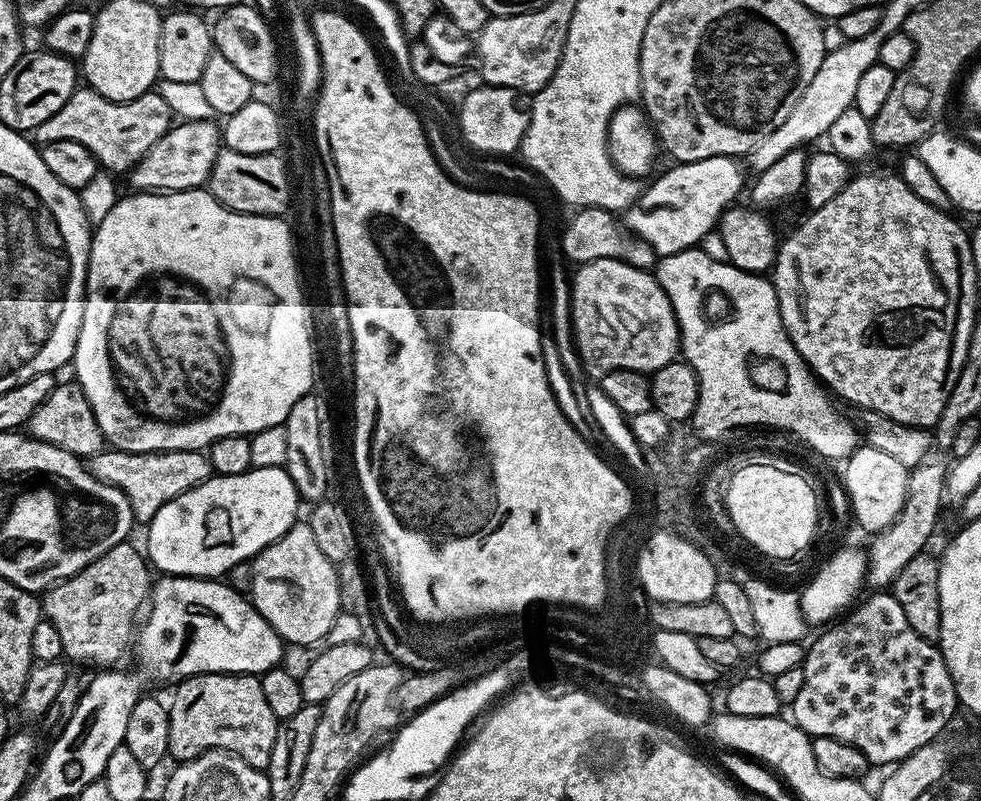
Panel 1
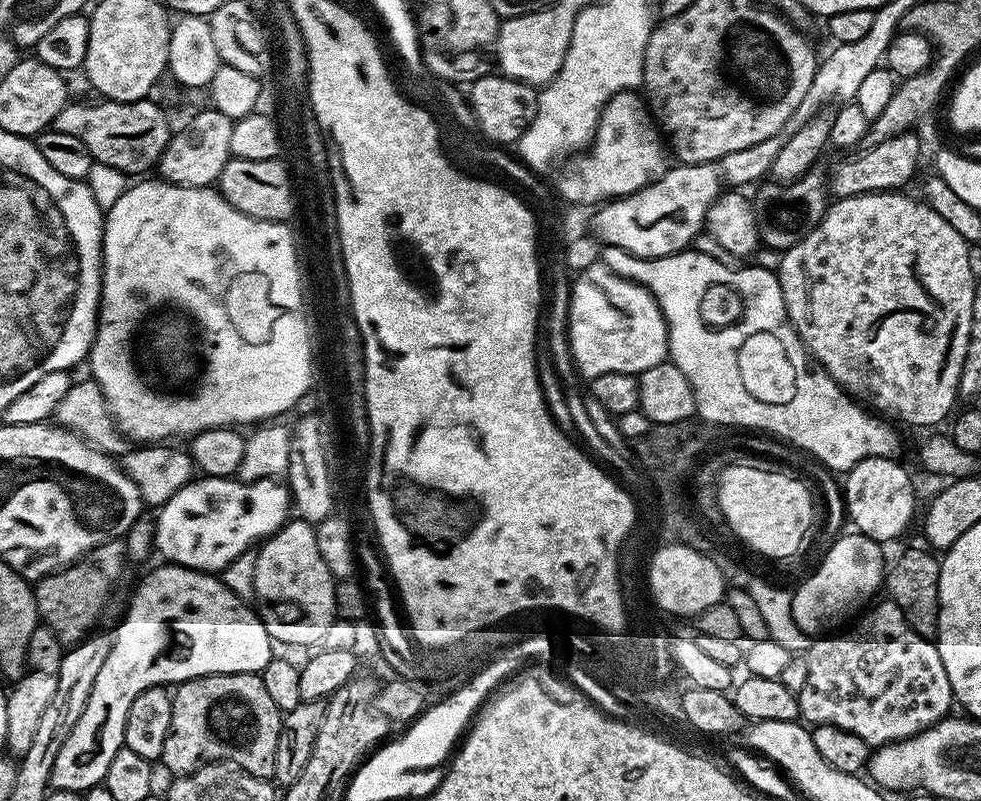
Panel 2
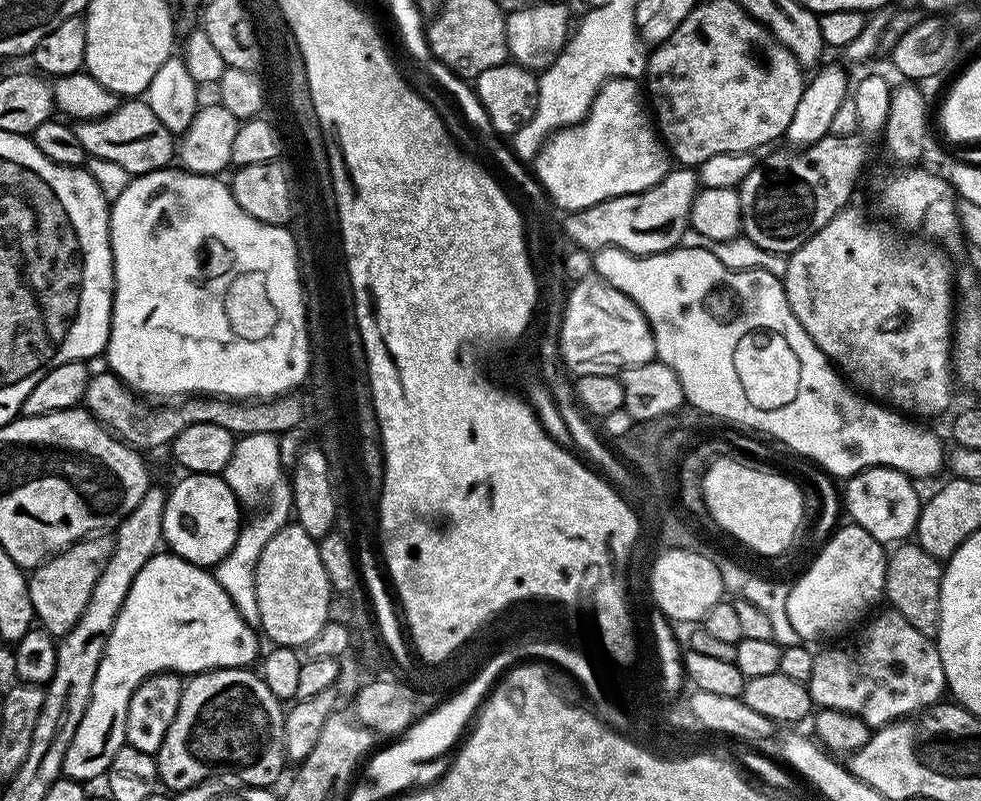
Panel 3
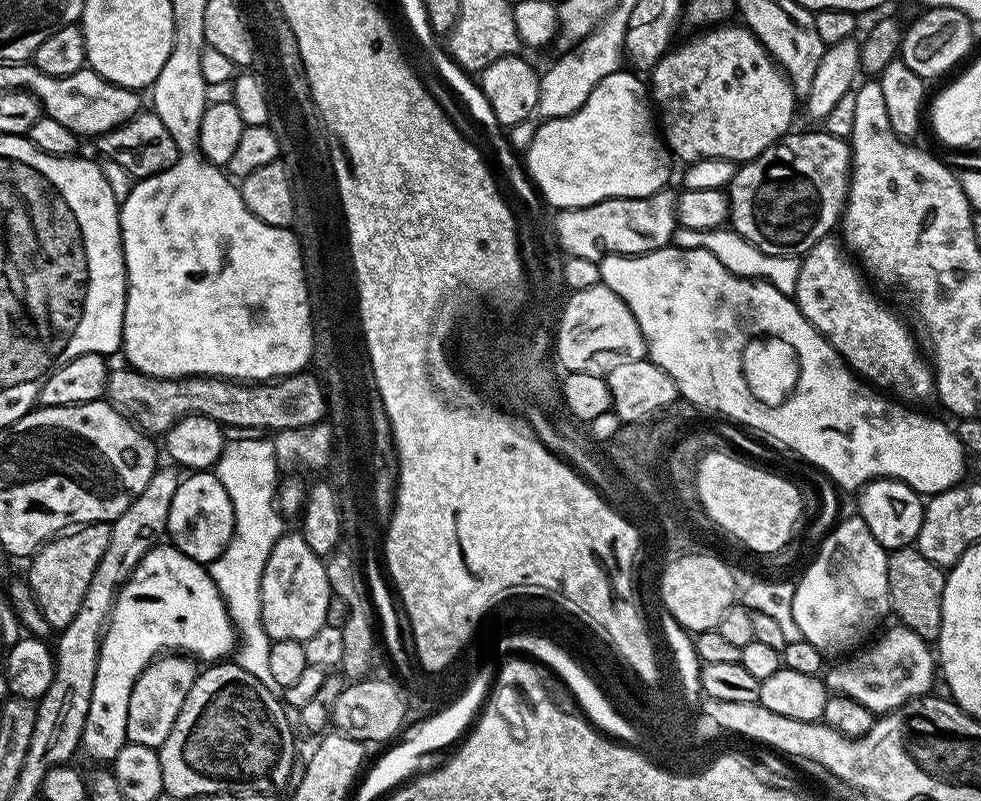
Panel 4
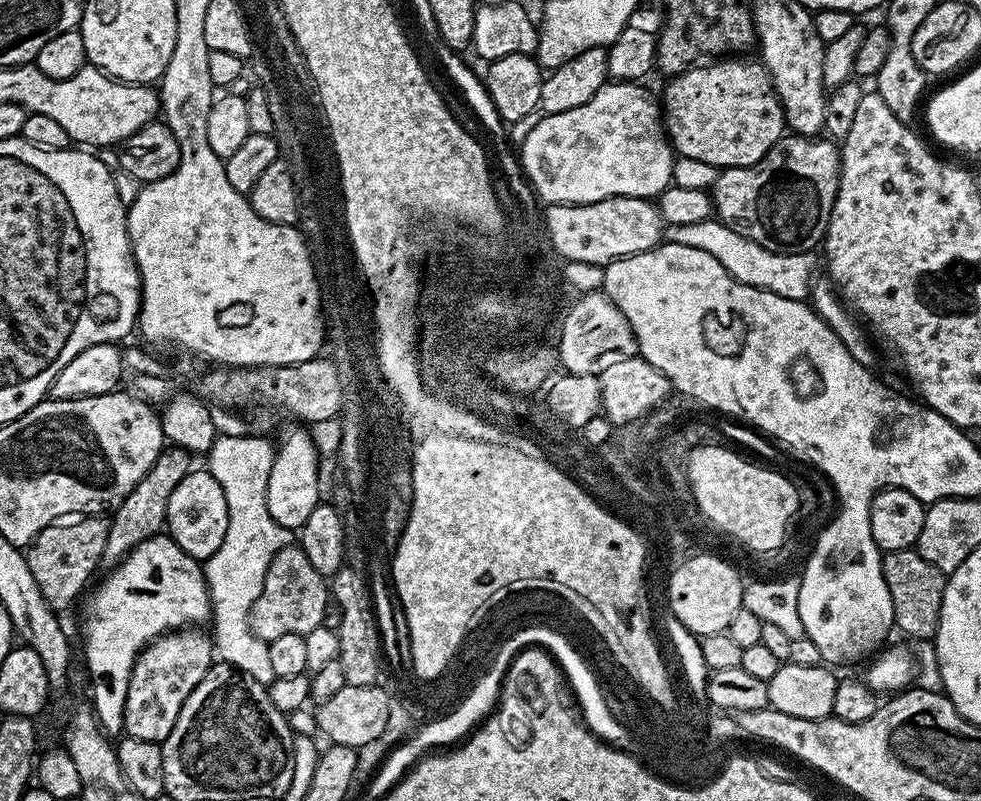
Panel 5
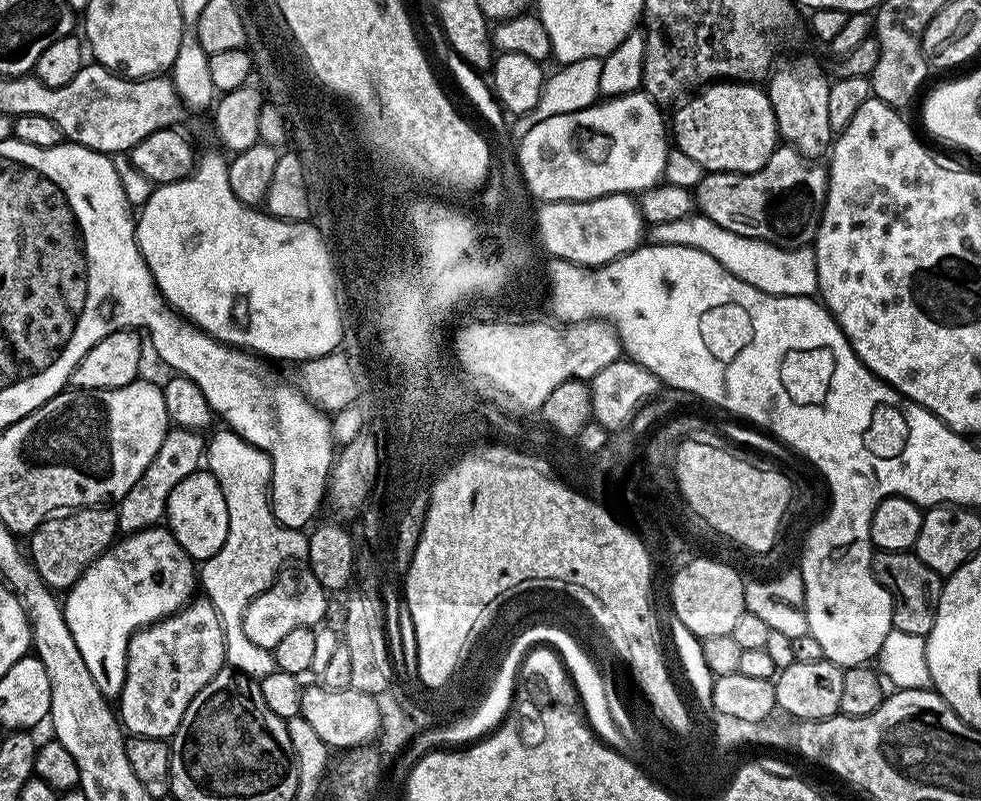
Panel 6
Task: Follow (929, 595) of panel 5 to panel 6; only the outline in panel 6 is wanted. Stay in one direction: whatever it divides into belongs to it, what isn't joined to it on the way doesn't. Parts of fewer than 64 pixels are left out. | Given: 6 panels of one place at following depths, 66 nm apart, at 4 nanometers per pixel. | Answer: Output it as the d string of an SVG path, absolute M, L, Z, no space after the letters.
M898 550L877 551L870 560L870 572L883 591L890 594L892 599L892 626L895 631L911 636L926 638L934 626L934 618L938 614L938 602L944 589L944 580L926 562L922 562L916 557L915 551L899 552Z

